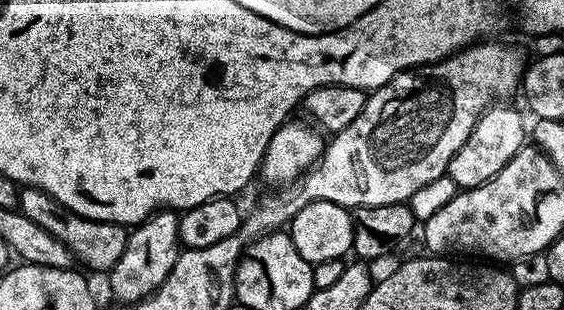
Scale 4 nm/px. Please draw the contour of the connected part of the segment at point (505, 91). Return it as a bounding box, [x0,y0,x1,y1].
[306,40,526,208]

